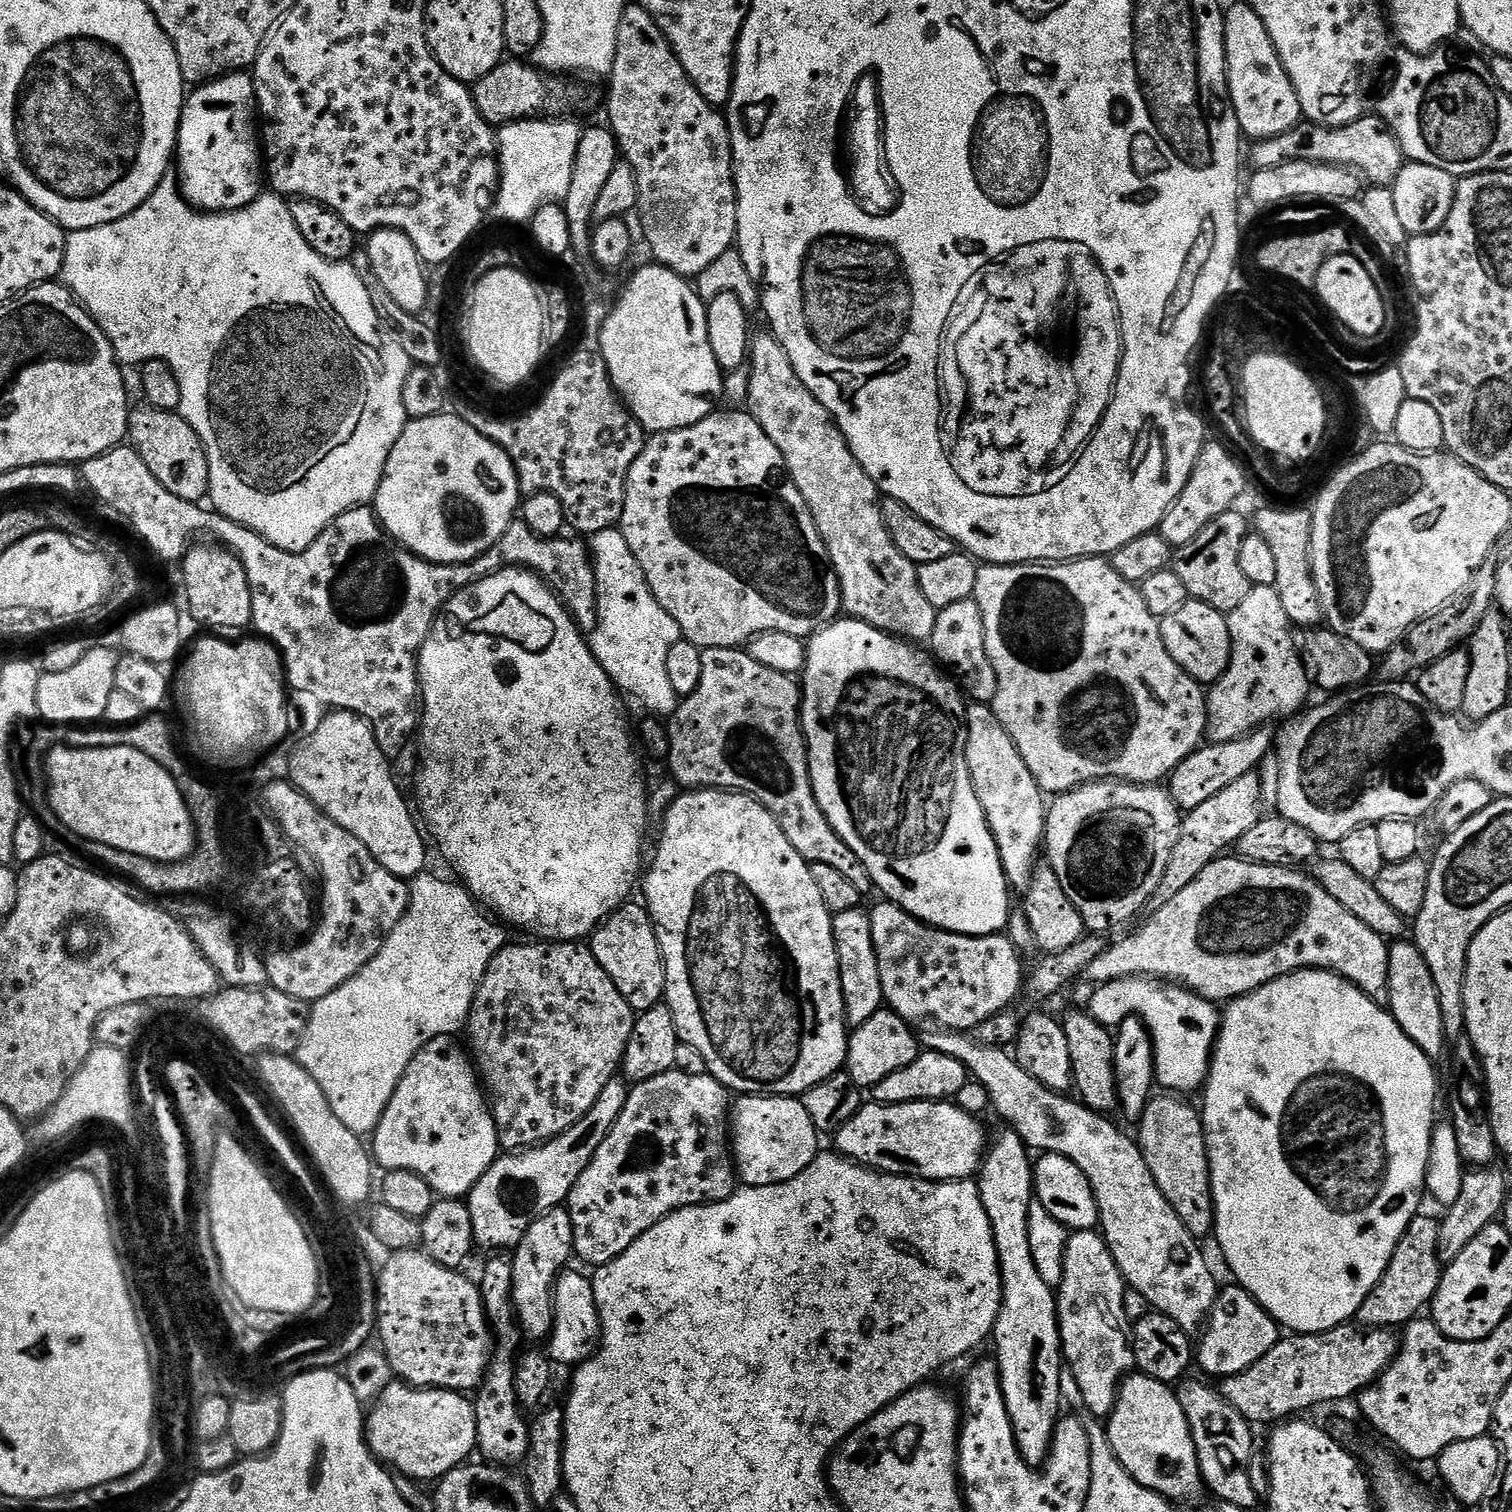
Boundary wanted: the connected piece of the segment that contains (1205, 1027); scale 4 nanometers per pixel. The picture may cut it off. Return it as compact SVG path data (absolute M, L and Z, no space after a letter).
M1138 976L1101 984L1095 991L1086 1008L1100 1024L1118 1026L1128 1016L1138 1016L1143 1020L1152 1035L1152 1051L1156 1053L1156 1084L1164 1087L1161 1089L1172 1094L1199 1093L1203 1089L1222 1019L1213 1001L1203 1000L1171 982L1153 982Z

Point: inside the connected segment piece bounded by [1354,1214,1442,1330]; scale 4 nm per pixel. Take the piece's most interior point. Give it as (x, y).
(1409, 1283)

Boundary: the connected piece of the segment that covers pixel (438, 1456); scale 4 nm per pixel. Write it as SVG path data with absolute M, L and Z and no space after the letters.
M393 1382L382 1390L367 1413L366 1439L372 1455L389 1469L397 1473L400 1471L412 1482L436 1482L450 1470L461 1467L471 1457L468 1455L477 1451L476 1409L463 1392L451 1392L445 1388L414 1388L410 1384Z

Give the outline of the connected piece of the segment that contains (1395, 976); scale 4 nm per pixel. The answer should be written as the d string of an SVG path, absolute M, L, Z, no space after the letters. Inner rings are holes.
M1401 938L1388 949L1388 1003L1387 1011L1392 1013L1398 1026L1430 1058L1445 1055L1446 1037L1442 1030L1442 1006L1438 1006L1438 990L1434 990L1434 978L1430 978L1430 966L1426 966L1426 958L1418 950L1418 946L1411 939Z

